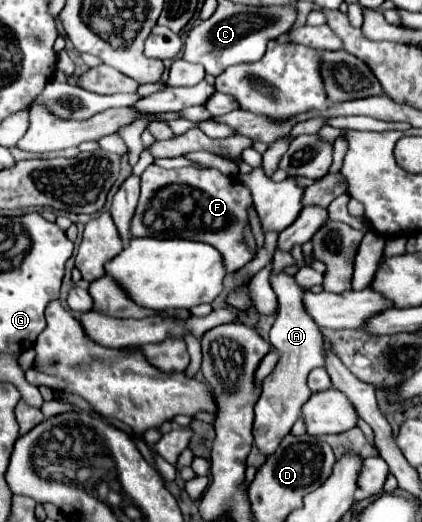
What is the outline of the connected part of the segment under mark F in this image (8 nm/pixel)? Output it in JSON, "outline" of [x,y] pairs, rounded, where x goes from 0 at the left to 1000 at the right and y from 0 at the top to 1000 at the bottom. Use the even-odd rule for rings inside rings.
{"outline":[[[351,316],[336,331],[336,374],[327,385],[327,397],[318,404],[313,427],[308,427],[308,450],[313,454],[365,454],[365,458],[450,458],[450,462],[479,462],[502,473],[512,473],[531,496],[536,519],[550,523],[569,511],[578,511],[602,485],[588,481],[573,458],[573,439],[588,427],[583,397],[597,389],[592,366],[555,339],[540,339],[521,331],[517,324],[498,320],[436,320],[436,324],[379,324],[370,316]]]}

